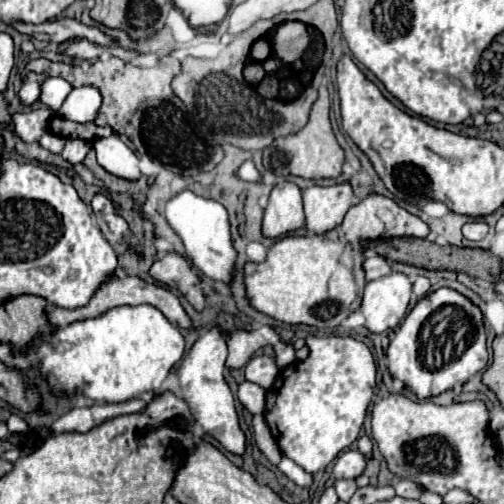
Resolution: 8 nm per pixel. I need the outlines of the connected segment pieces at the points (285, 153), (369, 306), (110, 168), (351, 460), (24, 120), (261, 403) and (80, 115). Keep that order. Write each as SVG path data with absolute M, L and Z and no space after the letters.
M327 86L319 88L319 98L313 104L311 110L311 118L307 122L307 126L293 134L293 136L283 136L277 138L271 146L267 146L263 150L263 166L271 172L275 172L277 176L301 176L301 178L337 178L341 174L345 162L345 152L339 146L333 128L331 128L331 120L329 120L329 90Z
M389 274L367 282L359 312L367 318L371 332L395 328L407 314L413 282L405 274Z
M111 134L109 138L101 138L93 142L97 152L97 162L113 176L135 182L141 178L141 170L137 164L135 152L117 136Z
M345 450L339 454L337 462L335 462L335 478L357 478L363 474L367 462L365 456L359 450Z
M47 107L32 110L27 113L13 114L15 132L23 142L39 140L48 129L49 121L54 113Z
M245 380L239 385L238 395L243 397L243 401L240 402L249 412L253 414L265 412L265 390L259 384Z
M81 86L81 88L71 90L71 94L65 98L65 102L57 110L57 114L65 120L71 120L77 124L87 124L87 122L95 122L99 110L101 110L101 104L103 104L103 98L97 88Z

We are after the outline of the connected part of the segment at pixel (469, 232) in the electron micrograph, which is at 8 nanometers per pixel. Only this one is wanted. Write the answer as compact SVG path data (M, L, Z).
M469 222L463 226L463 236L469 240L481 240L481 238L485 238L487 230L489 228L485 222Z

